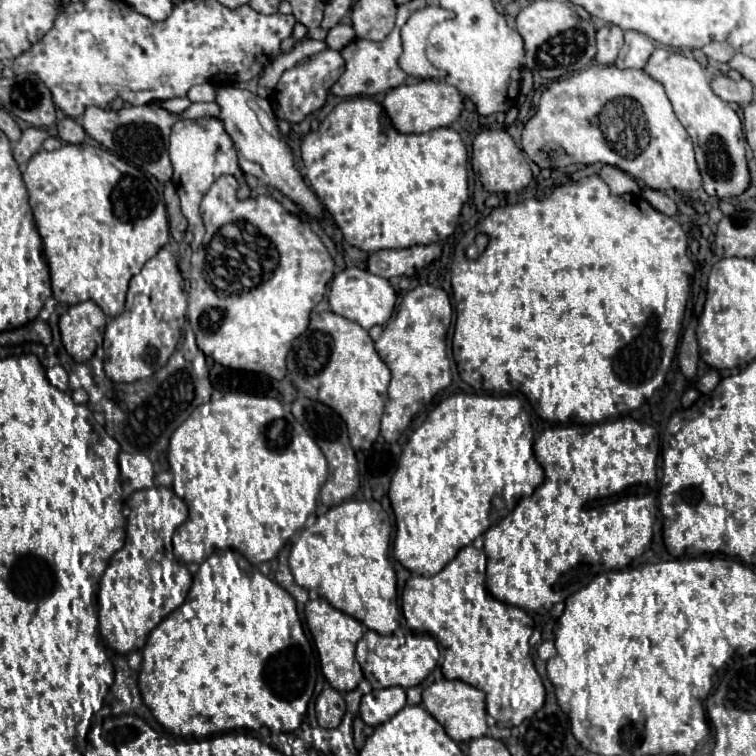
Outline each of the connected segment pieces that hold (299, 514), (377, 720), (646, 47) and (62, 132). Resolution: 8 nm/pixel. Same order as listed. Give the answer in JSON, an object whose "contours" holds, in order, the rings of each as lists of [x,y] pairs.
{"contours":[[[[235,390],[225,393],[217,401],[209,401],[205,405],[199,405],[175,429],[175,433],[171,435],[171,443],[168,446],[168,463],[171,465],[171,473],[173,473],[173,491],[189,507],[188,519],[175,531],[172,537],[174,557],[181,563],[201,564],[217,549],[235,549],[253,565],[259,565],[263,561],[273,559],[277,555],[277,551],[283,547],[283,543],[286,543],[291,535],[295,535],[305,525],[307,517],[315,512],[319,491],[323,487],[323,481],[327,479],[327,461],[325,461],[319,445],[315,445],[315,441],[307,435],[303,425],[299,425],[299,421],[295,421],[295,417],[291,413],[285,413],[283,405],[276,398]]],[[[403,687],[373,689],[371,693],[363,695],[359,713],[367,725],[375,727],[375,725],[381,725],[383,721],[389,721],[405,705],[407,705],[407,697]]],[[[627,31],[625,43],[619,51],[615,67],[617,69],[643,69],[653,51],[655,51],[655,45],[647,35],[637,33],[637,31]]],[[[63,117],[63,119],[57,123],[57,133],[59,133],[59,137],[61,137],[63,141],[67,141],[67,143],[83,143],[85,137],[87,137],[85,129],[83,129],[75,119],[71,119],[71,117]]]]}

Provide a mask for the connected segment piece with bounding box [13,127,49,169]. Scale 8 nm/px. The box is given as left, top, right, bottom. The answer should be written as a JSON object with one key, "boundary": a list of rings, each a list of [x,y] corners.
{"boundary":[[[29,127],[23,131],[21,139],[13,145],[13,155],[15,155],[15,161],[19,163],[21,169],[25,169],[27,161],[41,149],[43,141],[47,139],[47,131],[45,129],[37,129],[37,127]]]}

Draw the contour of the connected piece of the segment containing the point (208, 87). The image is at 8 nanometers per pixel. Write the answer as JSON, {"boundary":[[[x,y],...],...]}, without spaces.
{"boundary":[[[203,83],[203,85],[195,85],[189,89],[187,97],[195,103],[195,101],[215,101],[217,99],[217,87],[211,83]]]}

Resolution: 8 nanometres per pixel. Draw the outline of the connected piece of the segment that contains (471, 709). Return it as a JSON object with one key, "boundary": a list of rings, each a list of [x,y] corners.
{"boundary":[[[441,679],[423,689],[423,707],[445,727],[447,735],[455,741],[471,741],[487,733],[487,711],[483,691],[459,679]]]}

